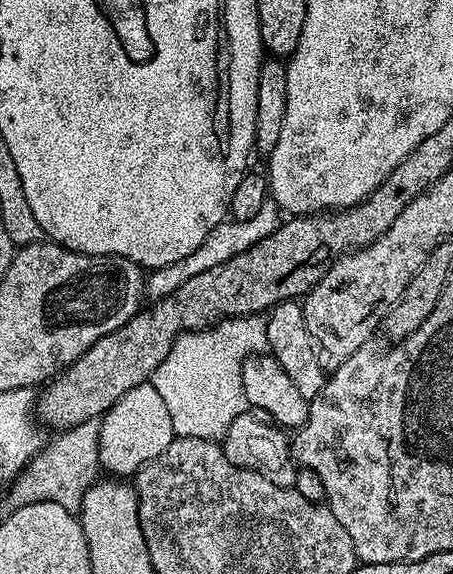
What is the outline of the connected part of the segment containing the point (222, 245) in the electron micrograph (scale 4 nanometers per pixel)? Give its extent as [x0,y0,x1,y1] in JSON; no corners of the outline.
[145,199,280,299]

